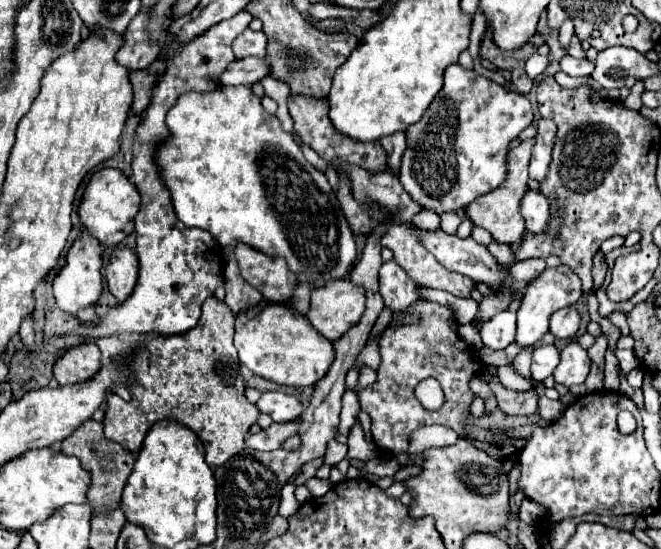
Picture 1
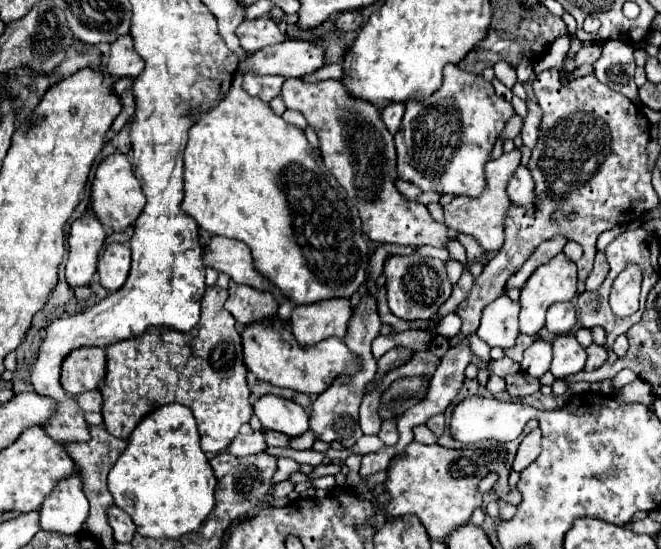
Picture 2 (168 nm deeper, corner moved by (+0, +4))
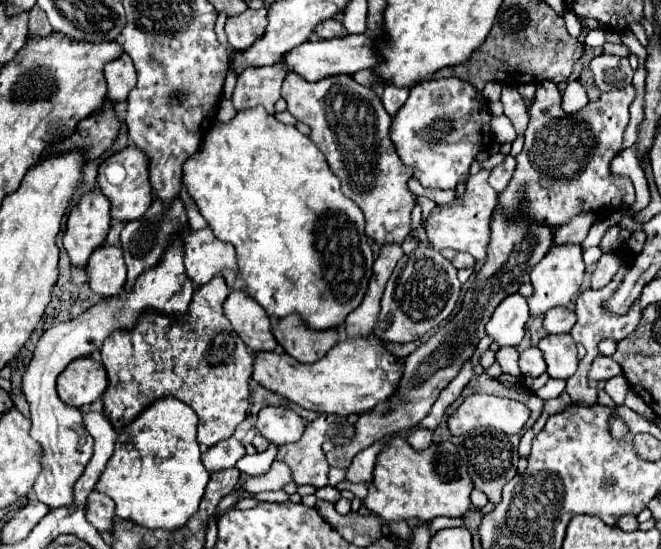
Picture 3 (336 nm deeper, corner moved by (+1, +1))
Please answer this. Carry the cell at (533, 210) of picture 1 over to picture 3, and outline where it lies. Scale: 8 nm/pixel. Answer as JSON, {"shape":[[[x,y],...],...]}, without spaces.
{"shape":[[[505,155],[505,161],[501,165],[497,165],[497,167],[491,169],[491,175],[489,175],[491,187],[497,193],[501,193],[507,187],[507,183],[511,181],[513,171],[515,171],[515,157],[513,155]]]}

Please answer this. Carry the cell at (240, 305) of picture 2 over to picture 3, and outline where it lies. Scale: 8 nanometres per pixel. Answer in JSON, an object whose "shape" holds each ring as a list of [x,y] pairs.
{"shape":[[[245,291],[231,293],[223,307],[235,333],[243,339],[253,355],[259,351],[273,351],[277,347],[277,341],[271,335],[267,313],[263,311],[263,307],[259,307],[259,303],[251,301]]]}

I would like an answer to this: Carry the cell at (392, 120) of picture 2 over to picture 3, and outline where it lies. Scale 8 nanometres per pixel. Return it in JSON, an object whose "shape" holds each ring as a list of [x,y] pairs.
{"shape":[[[387,85],[381,93],[381,101],[391,117],[399,111],[399,107],[407,101],[407,97],[409,97],[409,89],[399,89],[395,85]]]}

